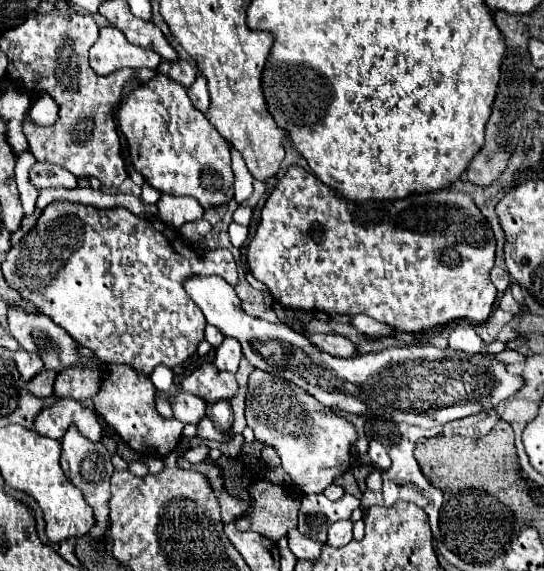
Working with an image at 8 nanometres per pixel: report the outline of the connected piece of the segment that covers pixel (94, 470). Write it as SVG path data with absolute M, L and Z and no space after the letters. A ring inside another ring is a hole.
M75 427L65 433L61 439L61 469L65 477L83 493L83 499L93 507L95 515L95 525L99 525L103 531L109 527L109 479L113 475L113 465L111 465L111 455L101 443L93 443L85 439Z

